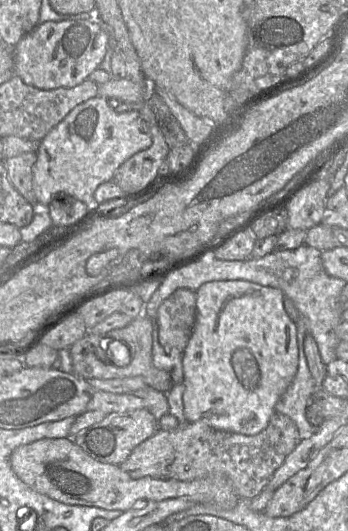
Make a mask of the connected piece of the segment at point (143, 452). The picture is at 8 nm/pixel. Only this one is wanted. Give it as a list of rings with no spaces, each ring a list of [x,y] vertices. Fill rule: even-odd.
[[[277,411],[266,428],[256,435],[218,430],[203,421],[186,422],[174,430],[155,432],[119,466],[134,479],[152,477],[193,481],[224,475],[231,480],[234,492],[241,499],[251,499],[262,492],[300,441],[295,423]]]

